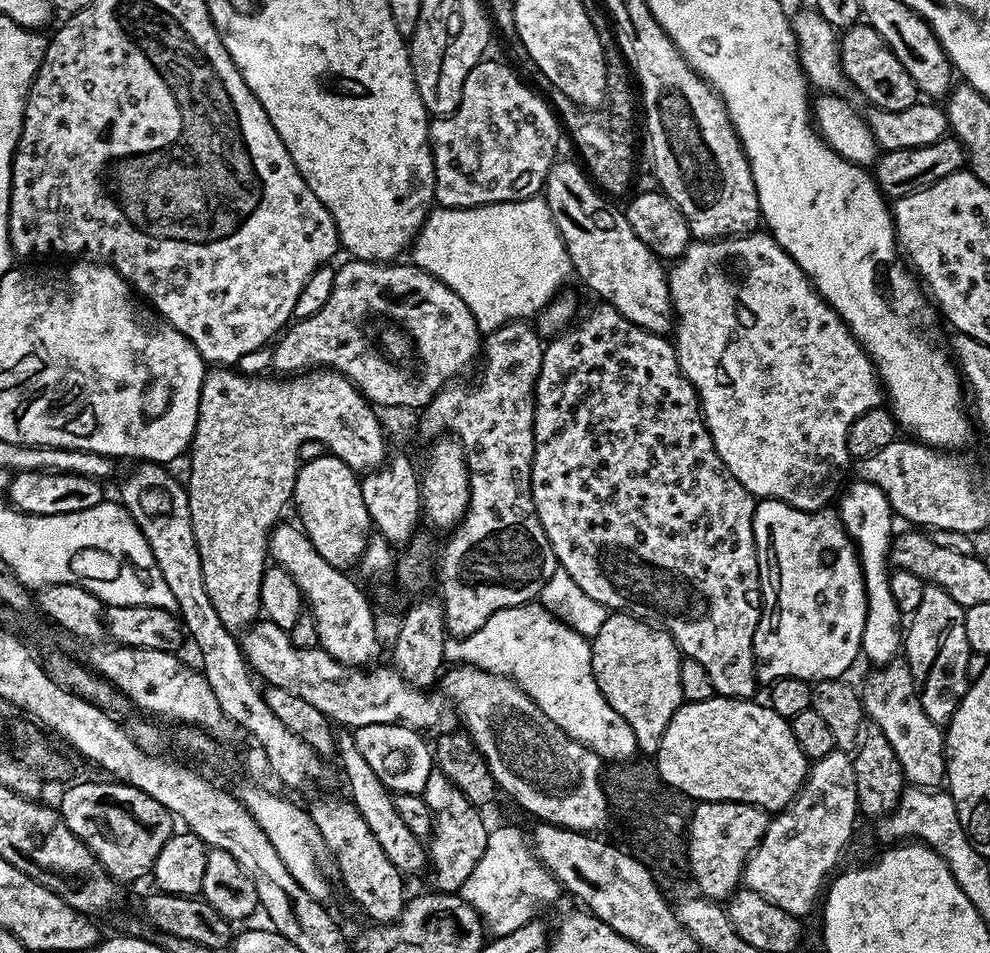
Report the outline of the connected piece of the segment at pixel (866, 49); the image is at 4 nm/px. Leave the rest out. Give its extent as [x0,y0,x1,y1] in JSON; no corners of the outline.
[840,22,917,112]

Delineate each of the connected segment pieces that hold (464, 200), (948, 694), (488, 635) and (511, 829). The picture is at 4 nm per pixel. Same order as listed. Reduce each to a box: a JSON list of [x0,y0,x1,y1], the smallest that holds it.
[[428,58,560,208],[902,584,974,726],[443,570,639,764],[459,824,562,937]]

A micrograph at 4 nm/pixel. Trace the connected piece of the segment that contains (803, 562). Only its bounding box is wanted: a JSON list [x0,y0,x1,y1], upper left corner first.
[752,498,868,682]

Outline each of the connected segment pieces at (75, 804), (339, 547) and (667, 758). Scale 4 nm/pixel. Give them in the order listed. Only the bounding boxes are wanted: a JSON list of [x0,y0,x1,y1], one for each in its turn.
[[58,780,174,886],[294,455,370,570],[654,695,810,814]]

